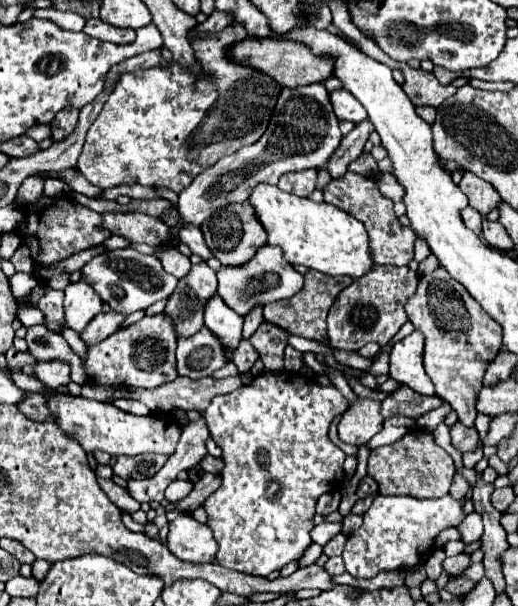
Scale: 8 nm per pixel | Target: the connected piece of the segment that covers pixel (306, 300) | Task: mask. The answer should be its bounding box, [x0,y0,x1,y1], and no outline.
[264,271,348,343]

